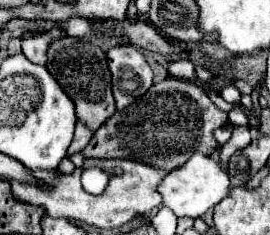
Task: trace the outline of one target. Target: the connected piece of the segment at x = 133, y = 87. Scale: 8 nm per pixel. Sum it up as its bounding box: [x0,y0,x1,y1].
[107,47,153,109]

